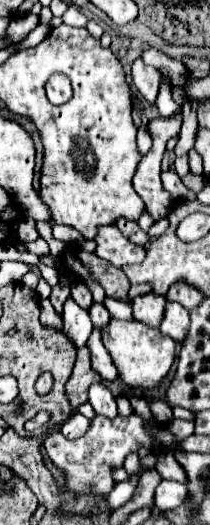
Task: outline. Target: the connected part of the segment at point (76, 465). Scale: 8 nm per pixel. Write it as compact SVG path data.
M134 413L130 417L116 417L116 419L106 419L102 415L96 415L92 419L92 425L86 435L68 441L62 433L54 433L52 437L46 439L44 447L52 463L56 463L68 479L68 487L76 491L76 495L84 493L96 493L96 495L108 495L114 489L114 479L112 479L112 467L120 467L124 463L124 457L130 451L138 451L138 445L144 445L150 451L158 449L168 449L172 443L172 435L164 425L154 427L154 439L150 439L144 431L142 419Z

